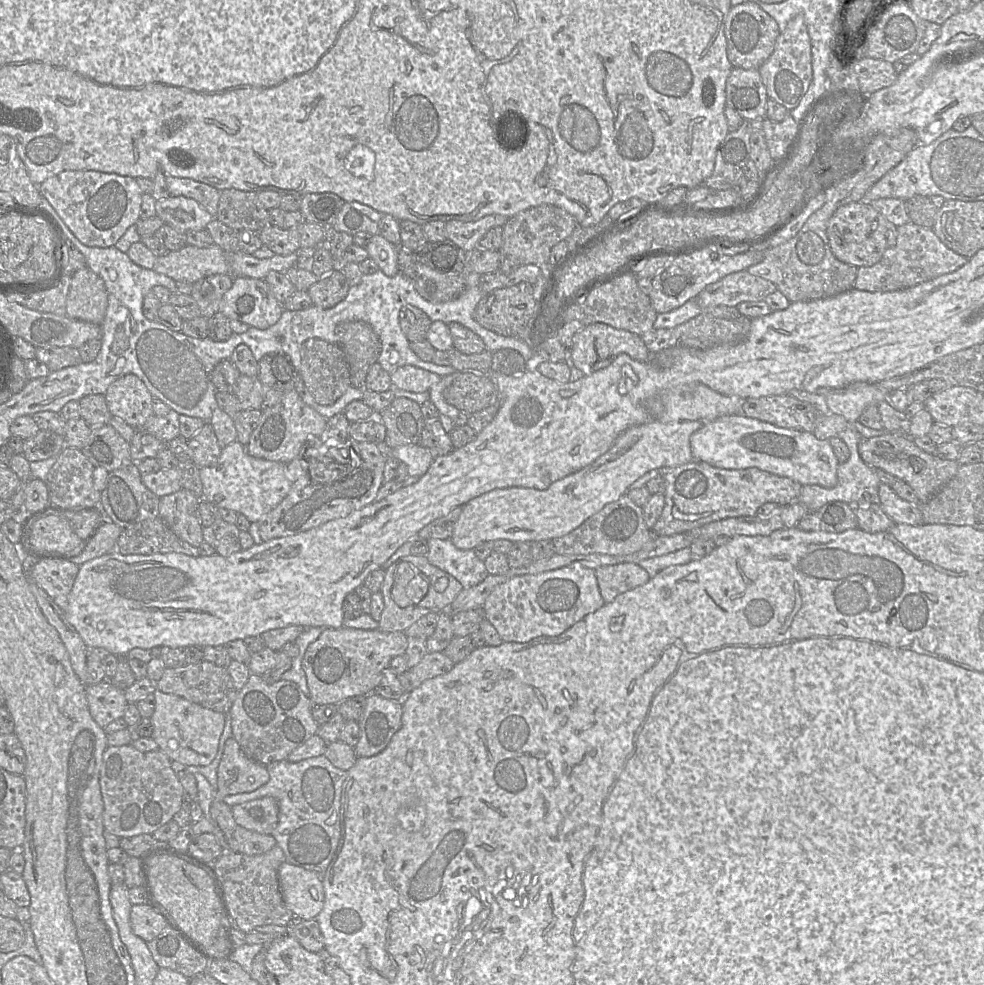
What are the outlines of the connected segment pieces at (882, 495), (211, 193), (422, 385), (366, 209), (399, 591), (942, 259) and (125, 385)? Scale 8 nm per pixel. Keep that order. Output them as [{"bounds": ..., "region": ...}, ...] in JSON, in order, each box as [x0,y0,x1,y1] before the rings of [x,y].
[{"bounds":[876,483,924,526],"region":[[[884,483],[879,485],[878,501],[876,503],[895,524],[912,526],[924,524],[919,506],[900,498],[889,485]]]},{"bounds":[166,176,221,218],"region":[[[167,176],[166,183],[170,196],[192,198],[215,218],[221,195],[220,190],[190,178]]]},{"bounds":[390,365,441,393],"region":[[[404,365],[390,374],[392,386],[413,393],[428,392],[441,376],[422,368]]]},{"bounds":[330,202,383,235],"region":[[[345,202],[336,221],[330,227],[333,232],[345,232],[355,235],[367,232],[371,235],[378,233],[379,222],[383,215],[368,205],[359,202]]]},{"bounds":[393,562,428,608],"region":[[[402,562],[394,574],[393,601],[406,608],[418,604],[428,592],[428,577],[408,562]]]},{"bounds":[854,222,968,292],"region":[[[913,222],[897,227],[897,242],[887,247],[880,261],[872,266],[858,267],[854,288],[870,292],[886,292],[909,288],[940,275],[957,270],[968,258],[947,247],[932,228]]]},{"bounds":[104,374,154,429],"region":[[[126,374],[111,383],[104,394],[112,417],[140,429],[154,415],[153,396],[135,374]]]}]

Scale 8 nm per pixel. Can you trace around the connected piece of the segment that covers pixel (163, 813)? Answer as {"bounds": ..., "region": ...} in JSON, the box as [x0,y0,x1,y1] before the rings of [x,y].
{"bounds":[99,745,183,838],"region":[[[132,745],[107,747],[103,753],[99,782],[104,803],[104,830],[119,838],[140,834],[152,835],[157,829],[172,820],[183,803],[181,781],[171,768],[170,758],[160,750],[140,752]]]}

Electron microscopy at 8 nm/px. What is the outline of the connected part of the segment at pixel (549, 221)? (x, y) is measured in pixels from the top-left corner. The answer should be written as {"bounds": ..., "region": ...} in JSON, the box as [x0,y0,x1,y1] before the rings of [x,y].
{"bounds":[501,204,578,269],"region":[[[542,204],[524,210],[508,219],[503,226],[501,253],[504,257],[516,260],[519,265],[535,264],[546,269],[552,248],[567,239],[578,225],[574,216],[564,209]]]}

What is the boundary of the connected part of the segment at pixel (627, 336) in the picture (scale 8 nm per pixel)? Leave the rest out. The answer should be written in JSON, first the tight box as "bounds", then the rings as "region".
{"bounds":[569,323,651,375],"region":[[[594,323],[586,326],[574,335],[572,345],[569,349],[569,359],[585,375],[590,375],[610,365],[622,353],[638,361],[649,361],[651,358],[651,353],[641,336],[630,331],[616,329],[607,324]]]}

